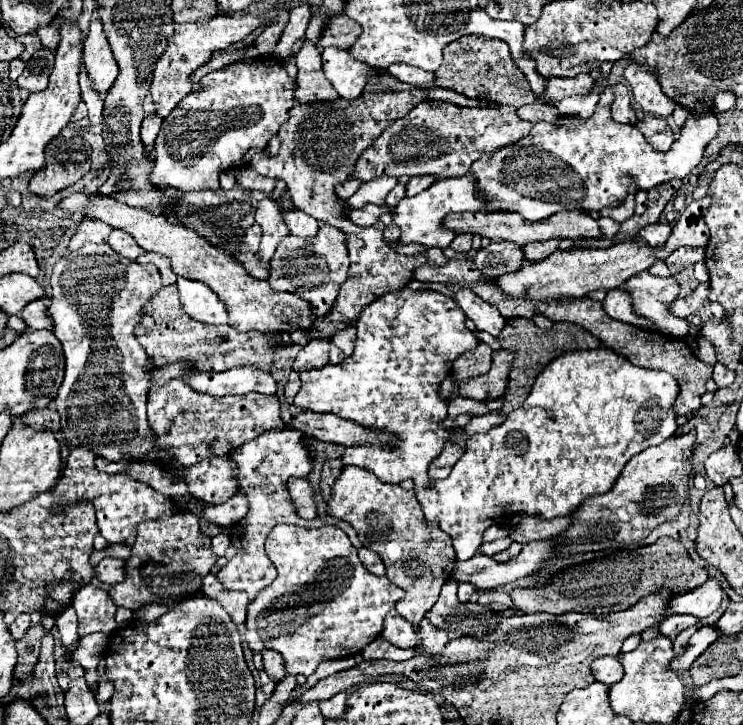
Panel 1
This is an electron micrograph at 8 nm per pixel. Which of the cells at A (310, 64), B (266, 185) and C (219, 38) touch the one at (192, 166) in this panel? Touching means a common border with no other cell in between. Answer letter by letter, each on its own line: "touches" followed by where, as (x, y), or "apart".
A: touches (295, 89)
B: touches (241, 167)
C: touches (180, 101)

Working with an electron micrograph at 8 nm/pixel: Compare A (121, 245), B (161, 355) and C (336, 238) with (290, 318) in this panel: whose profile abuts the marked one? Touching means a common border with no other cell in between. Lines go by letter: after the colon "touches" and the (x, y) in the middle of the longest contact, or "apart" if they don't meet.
A: touches (131, 236)
B: touches (245, 331)
C: touches (293, 293)

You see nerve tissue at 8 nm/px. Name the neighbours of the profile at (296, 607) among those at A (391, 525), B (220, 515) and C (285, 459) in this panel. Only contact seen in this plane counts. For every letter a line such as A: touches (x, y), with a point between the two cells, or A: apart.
A: touches (398, 587)
B: apart
C: touches (269, 557)

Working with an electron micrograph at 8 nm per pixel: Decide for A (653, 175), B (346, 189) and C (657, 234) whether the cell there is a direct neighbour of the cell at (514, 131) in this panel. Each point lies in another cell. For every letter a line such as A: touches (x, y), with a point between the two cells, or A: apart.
A: touches (488, 152)
B: touches (357, 178)
C: apart

